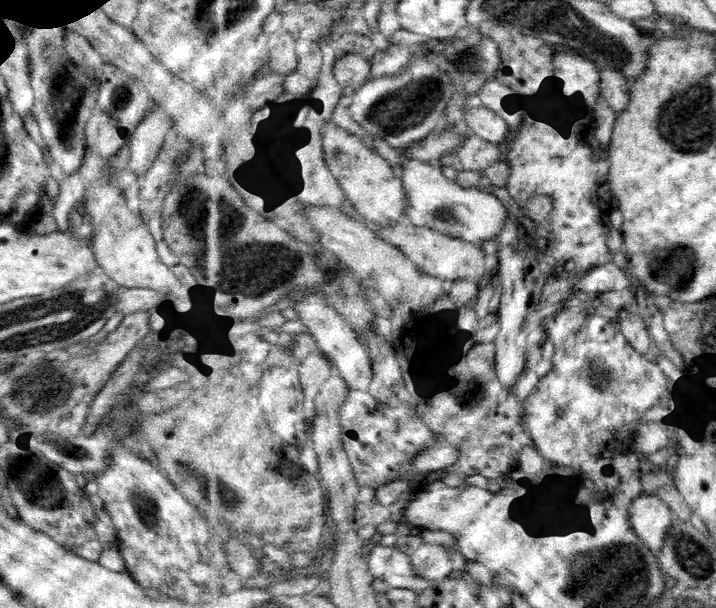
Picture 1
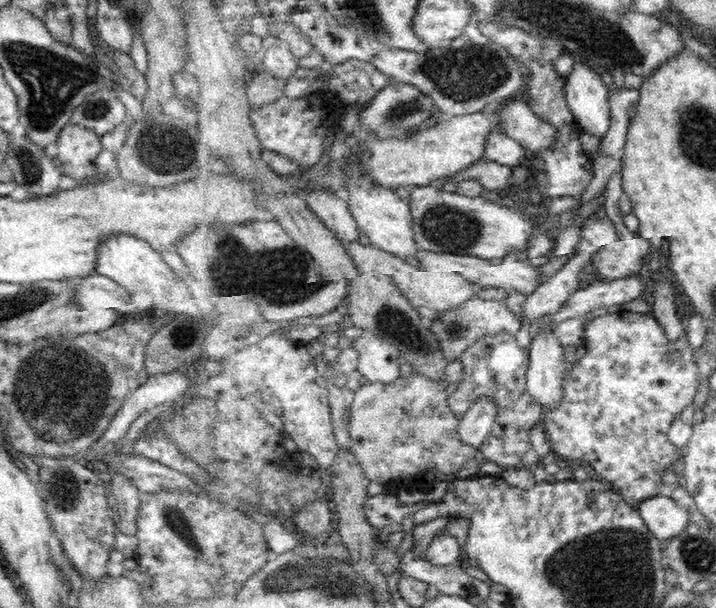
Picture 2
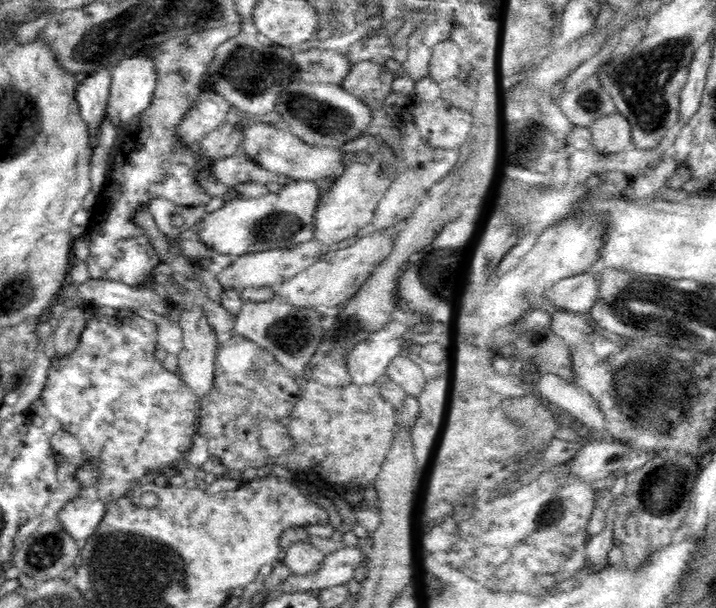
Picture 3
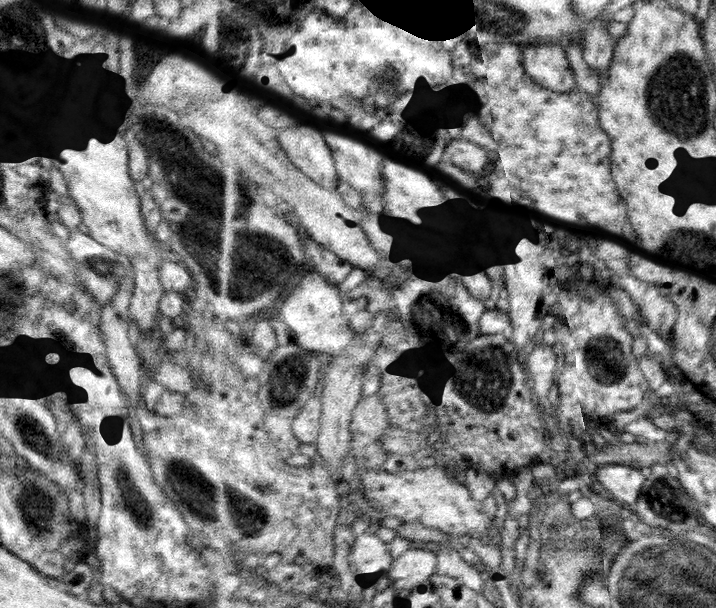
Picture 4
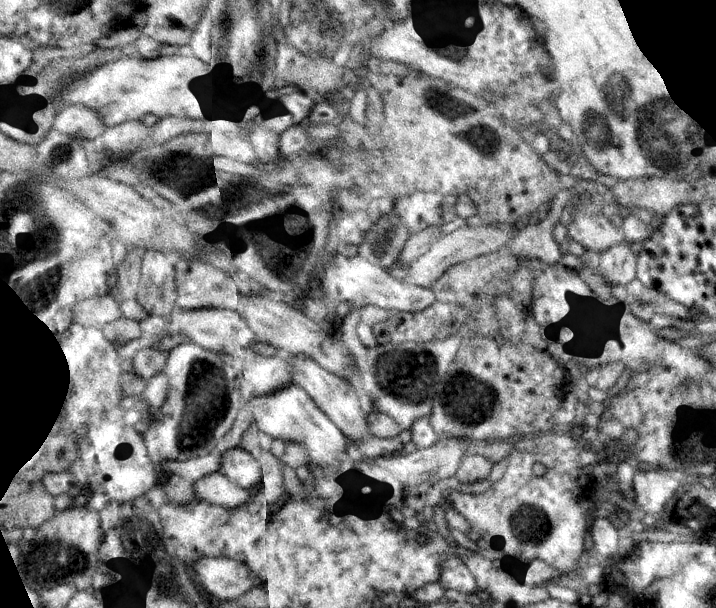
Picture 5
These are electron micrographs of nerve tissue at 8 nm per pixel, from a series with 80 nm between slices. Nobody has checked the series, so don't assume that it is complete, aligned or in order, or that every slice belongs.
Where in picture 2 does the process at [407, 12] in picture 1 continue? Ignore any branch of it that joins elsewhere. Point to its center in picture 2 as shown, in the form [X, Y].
[440, 19]

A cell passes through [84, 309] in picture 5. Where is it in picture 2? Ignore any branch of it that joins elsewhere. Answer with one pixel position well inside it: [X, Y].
[279, 59]

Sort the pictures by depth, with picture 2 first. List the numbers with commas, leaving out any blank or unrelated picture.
2, 3, 1, 5, 4

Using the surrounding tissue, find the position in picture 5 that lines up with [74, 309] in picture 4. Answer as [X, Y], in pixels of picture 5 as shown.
[260, 44]

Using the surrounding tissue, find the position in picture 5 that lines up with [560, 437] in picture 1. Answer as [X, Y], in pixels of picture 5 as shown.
[558, 456]

